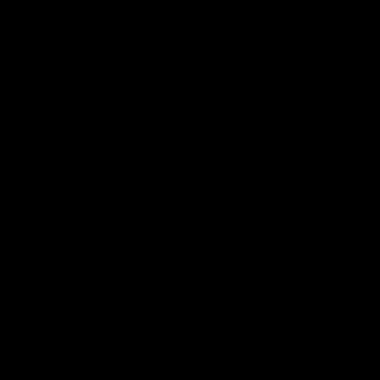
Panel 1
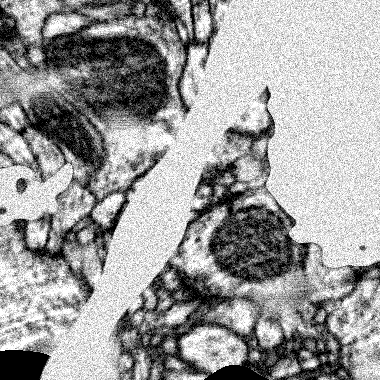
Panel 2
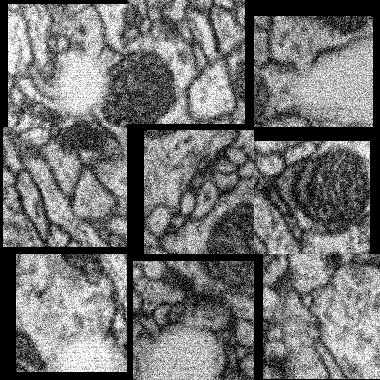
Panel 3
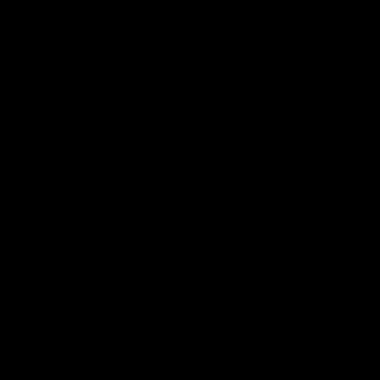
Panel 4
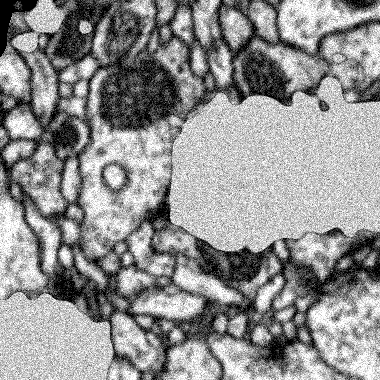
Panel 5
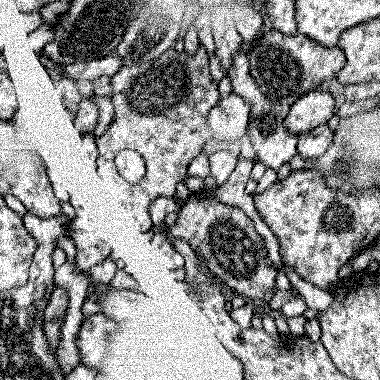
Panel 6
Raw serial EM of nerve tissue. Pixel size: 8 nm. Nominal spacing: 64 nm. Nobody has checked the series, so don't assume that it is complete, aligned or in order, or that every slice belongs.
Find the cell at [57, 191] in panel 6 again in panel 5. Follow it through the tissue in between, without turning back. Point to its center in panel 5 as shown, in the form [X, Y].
[71, 184]

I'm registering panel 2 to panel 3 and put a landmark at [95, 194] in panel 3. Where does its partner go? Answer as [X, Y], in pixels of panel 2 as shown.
[72, 191]

